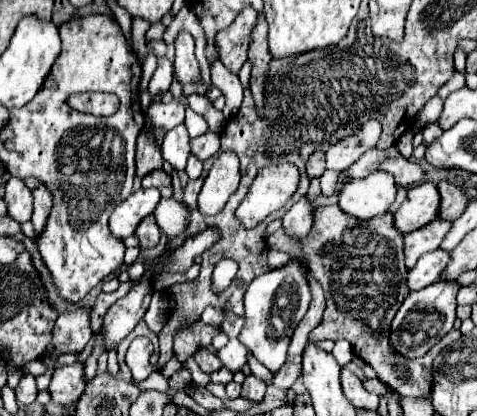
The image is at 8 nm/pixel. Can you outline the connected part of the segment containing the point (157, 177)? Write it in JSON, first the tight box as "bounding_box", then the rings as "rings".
{"bounding_box":[142,169,172,197],"rings":[[[156,169],[152,173],[148,173],[144,179],[142,179],[142,187],[148,189],[148,187],[156,187],[160,189],[162,197],[172,197],[172,179],[168,173],[164,173],[162,169]]]}

